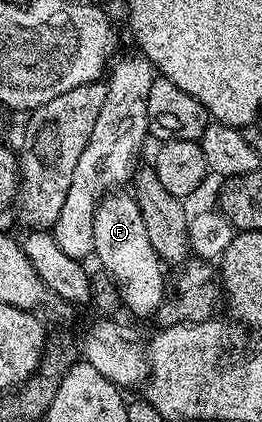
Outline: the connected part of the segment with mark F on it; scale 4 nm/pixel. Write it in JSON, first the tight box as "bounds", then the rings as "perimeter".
{"bounds":[94,193,166,316],"perimeter":[[[108,193],[96,204],[94,217],[94,255],[100,258],[105,272],[120,291],[120,302],[129,307],[136,315],[155,316],[166,298],[166,279],[162,261],[150,245],[150,237],[146,233],[146,224],[142,221],[142,213],[138,209],[135,198],[128,195],[112,195]]]}

